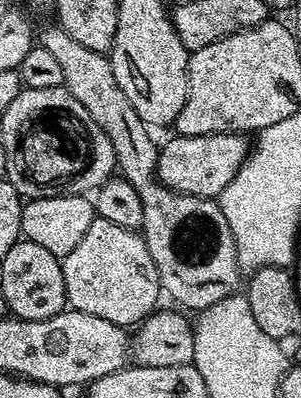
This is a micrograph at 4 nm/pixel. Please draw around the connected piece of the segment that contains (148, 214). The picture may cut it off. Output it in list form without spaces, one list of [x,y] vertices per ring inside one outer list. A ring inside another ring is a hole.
[[[51,23],[46,30],[41,30],[40,43],[57,60],[60,71],[64,74],[62,85],[92,115],[92,119],[108,135],[108,139],[114,148],[114,160],[116,169],[121,176],[125,177],[132,187],[136,187],[136,195],[140,195],[140,203],[144,207],[144,219],[142,220],[141,235],[146,241],[148,255],[152,255],[152,263],[156,263],[158,272],[158,284],[161,292],[166,293],[175,301],[175,306],[183,310],[201,311],[220,303],[226,297],[235,292],[238,285],[238,252],[236,243],[232,235],[232,227],[228,227],[228,219],[224,219],[224,211],[218,206],[217,200],[188,195],[170,188],[169,185],[163,185],[158,180],[156,174],[158,171],[158,146],[149,138],[147,126],[136,115],[136,107],[128,103],[128,95],[120,91],[120,83],[116,83],[116,75],[112,75],[112,63],[109,56],[105,53],[88,51],[88,47],[83,47],[68,35],[57,24]]]

